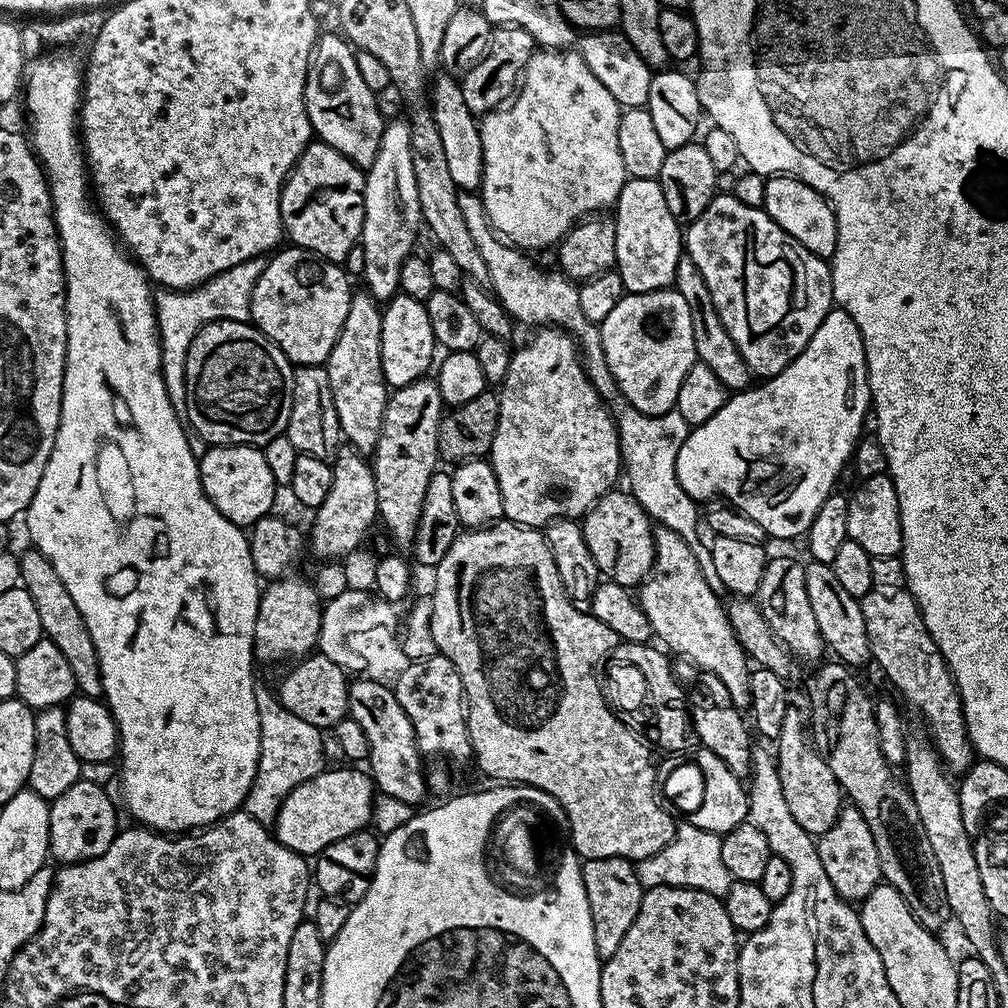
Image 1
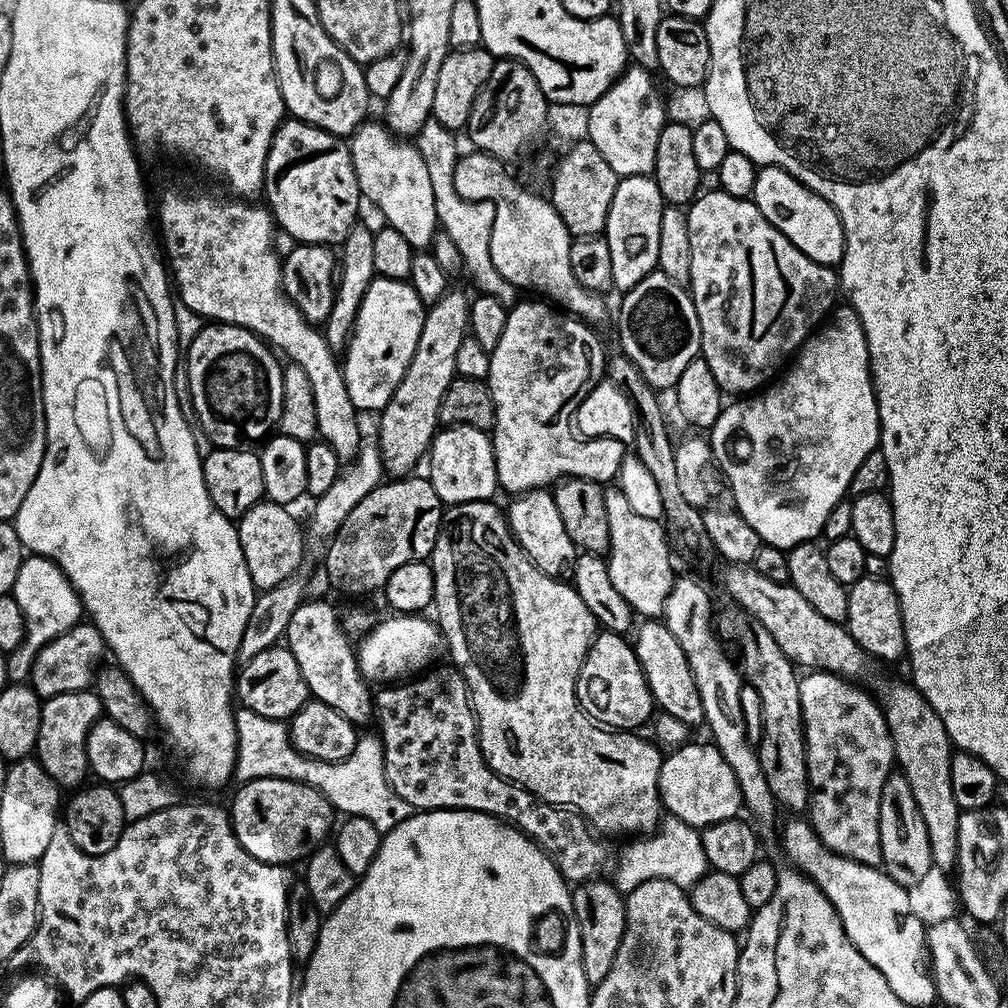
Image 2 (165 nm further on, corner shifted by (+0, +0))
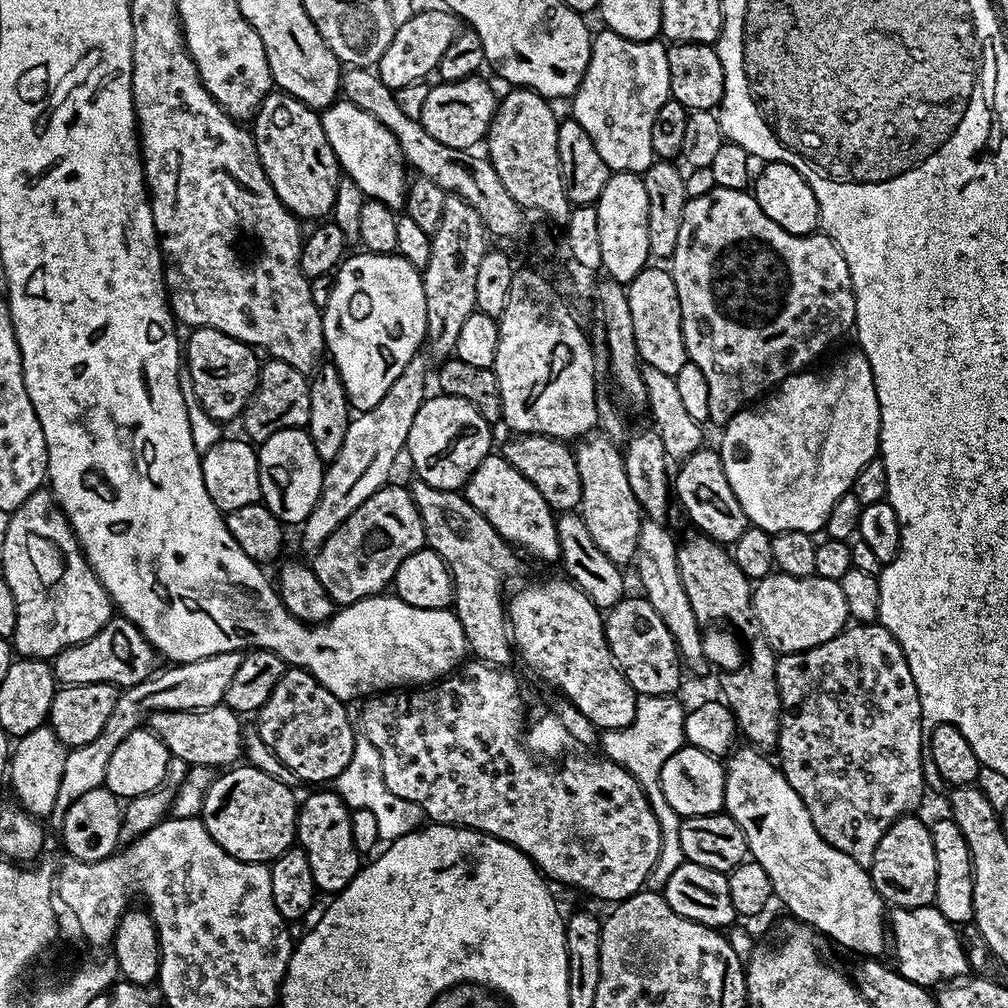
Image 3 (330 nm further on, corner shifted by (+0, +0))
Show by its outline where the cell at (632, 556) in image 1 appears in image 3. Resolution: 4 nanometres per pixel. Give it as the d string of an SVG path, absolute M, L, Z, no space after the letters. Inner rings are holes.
M516 434L502 448L502 455L518 474L522 474L538 489L538 494L546 498L552 511L563 514L579 509L582 498L582 480L578 478L578 464L575 451L565 441L555 440L553 436L542 434Z

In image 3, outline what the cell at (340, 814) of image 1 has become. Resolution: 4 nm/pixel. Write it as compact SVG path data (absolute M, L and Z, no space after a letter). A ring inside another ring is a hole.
M251 766L240 767L229 767L213 779L204 795L199 819L203 820L206 830L210 830L210 838L214 838L214 842L218 842L218 846L222 846L222 850L226 850L226 854L251 864L268 864L277 860L285 850L297 843L298 796L287 788L284 780L270 778L270 774Z

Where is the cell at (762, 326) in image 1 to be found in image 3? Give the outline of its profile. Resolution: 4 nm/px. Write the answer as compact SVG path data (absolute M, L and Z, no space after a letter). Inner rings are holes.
M717 186L710 188L709 192L704 192L701 196L693 195L684 204L682 227L678 230L678 246L674 246L670 271L674 278L674 290L678 290L678 306L682 310L682 334L688 359L700 367L706 378L706 386L710 386L708 420L716 423L717 426L723 426L731 416L741 412L745 406L759 401L765 393L775 388L777 384L781 384L786 377L794 372L805 371L811 365L808 363L818 359L843 332L851 333L856 322L856 299L852 293L846 258L842 258L838 246L829 236L826 234L792 236L764 213L751 191Z

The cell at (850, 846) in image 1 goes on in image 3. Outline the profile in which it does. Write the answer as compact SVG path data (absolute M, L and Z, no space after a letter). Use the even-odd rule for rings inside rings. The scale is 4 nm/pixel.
M852 622L829 641L822 642L821 645L814 646L810 650L783 653L776 661L776 677L780 695L780 733L775 747L775 751L780 752L778 767L784 773L786 782L794 786L798 798L802 798L810 814L810 822L814 822L818 834L822 834L822 838L826 838L830 846L842 850L842 854L850 854L854 862L871 869L874 850L878 850L878 842L882 842L882 834L886 834L886 830L890 830L890 826L900 816L915 813L920 799L924 796L926 732L922 727L922 706L918 702L918 686L914 686L914 678L910 674L906 654L902 654L902 646L898 646L894 634L890 634L890 630L886 630L879 622Z

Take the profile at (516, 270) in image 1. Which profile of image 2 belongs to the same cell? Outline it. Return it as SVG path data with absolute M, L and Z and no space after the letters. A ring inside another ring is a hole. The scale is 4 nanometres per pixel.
M429 119L416 132L414 143L422 162L426 162L426 171L430 174L430 186L434 190L434 210L436 222L441 229L447 230L454 238L454 246L464 259L464 272L472 275L479 291L485 296L493 296L505 306L517 303L518 289L498 274L490 256L491 227L495 224L495 203L490 200L467 201L454 188L454 170L458 159L456 152L457 133L451 128L442 126L442 122Z

